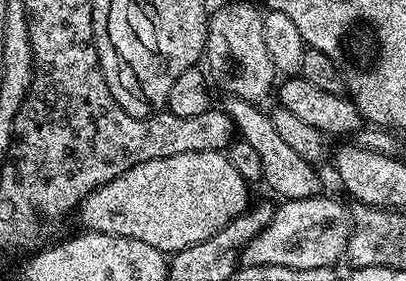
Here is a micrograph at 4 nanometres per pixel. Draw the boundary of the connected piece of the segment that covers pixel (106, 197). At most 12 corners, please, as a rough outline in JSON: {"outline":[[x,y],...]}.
{"outline":[[219,150],[139,162],[78,207],[85,231],[171,256],[250,184]]}

